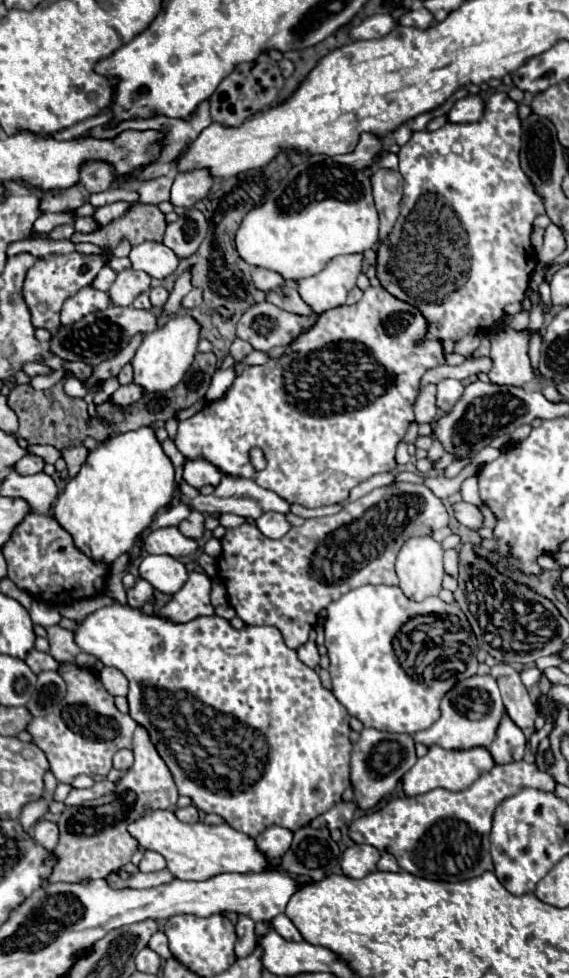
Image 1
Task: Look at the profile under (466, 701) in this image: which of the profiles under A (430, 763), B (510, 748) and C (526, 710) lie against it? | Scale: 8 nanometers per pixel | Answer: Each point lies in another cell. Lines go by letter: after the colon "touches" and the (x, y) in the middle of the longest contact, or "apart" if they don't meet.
A: touches (458, 749)
B: touches (497, 730)
C: touches (499, 691)

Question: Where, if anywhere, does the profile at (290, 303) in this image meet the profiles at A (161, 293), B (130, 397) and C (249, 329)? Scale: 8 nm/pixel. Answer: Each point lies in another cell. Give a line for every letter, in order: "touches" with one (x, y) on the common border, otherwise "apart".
A: apart
B: apart
C: touches (287, 311)

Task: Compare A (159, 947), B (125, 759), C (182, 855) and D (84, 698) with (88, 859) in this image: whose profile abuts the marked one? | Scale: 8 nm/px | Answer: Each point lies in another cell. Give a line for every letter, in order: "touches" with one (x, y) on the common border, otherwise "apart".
A: apart
B: touches (133, 761)
C: touches (139, 820)
D: touches (132, 736)

